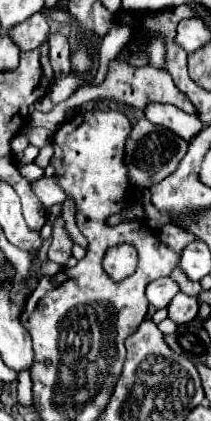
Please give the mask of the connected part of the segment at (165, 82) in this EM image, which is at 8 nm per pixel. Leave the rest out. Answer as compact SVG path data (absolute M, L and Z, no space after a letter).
M113 60L113 64L109 66L109 72L107 72L107 78L101 86L85 86L81 90L77 90L69 100L57 104L51 112L47 114L41 114L41 112L33 112L29 122L33 126L45 126L49 130L57 130L61 124L63 124L63 118L65 118L65 110L69 108L79 108L83 102L89 102L89 100L95 100L95 98L113 98L113 100L119 100L119 102L125 102L125 104L131 104L135 108L144 109L149 102L167 102L167 104L173 104L185 112L195 112L193 104L189 102L189 98L185 98L185 94L181 94L181 90L177 90L177 86L173 84L173 80L169 78L167 72L159 72L159 70L146 65L140 68L135 66L129 66L129 64L123 64L123 62L117 62Z

